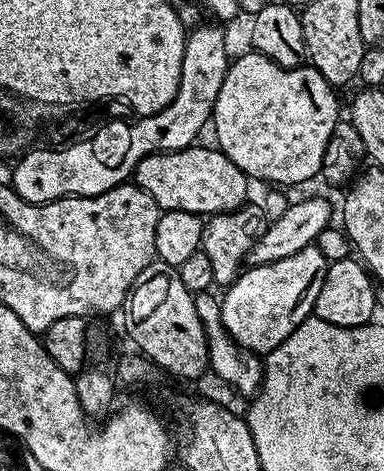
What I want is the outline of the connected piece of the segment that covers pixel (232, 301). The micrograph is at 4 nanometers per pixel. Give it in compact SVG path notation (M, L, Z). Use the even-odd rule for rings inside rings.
M316 246L296 250L280 262L256 264L239 272L220 296L223 324L240 349L265 354L271 352L300 322L312 315L328 261Z

